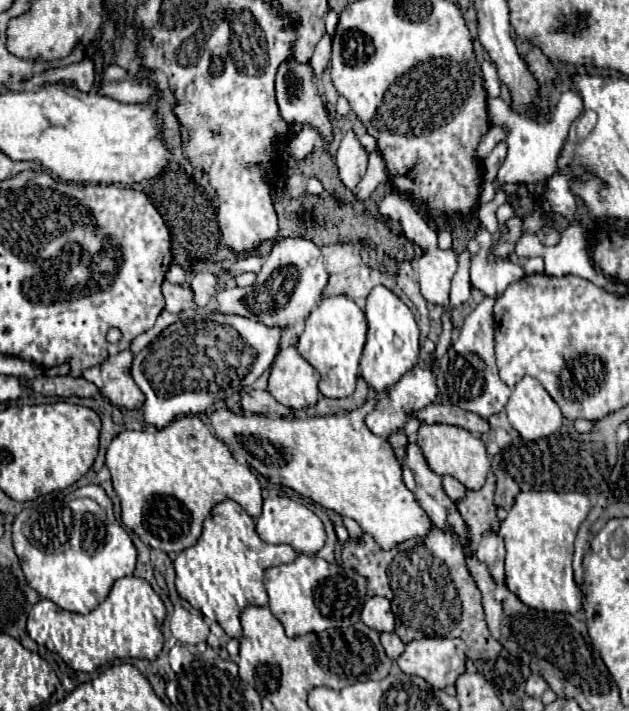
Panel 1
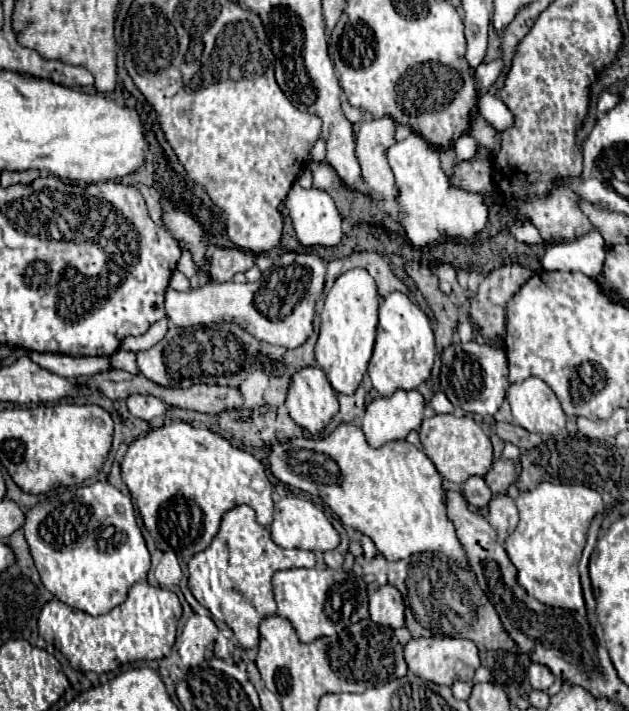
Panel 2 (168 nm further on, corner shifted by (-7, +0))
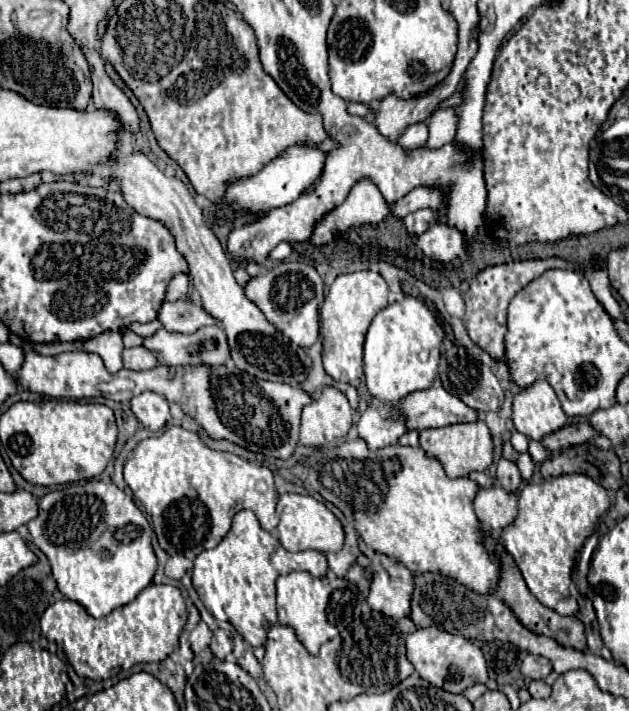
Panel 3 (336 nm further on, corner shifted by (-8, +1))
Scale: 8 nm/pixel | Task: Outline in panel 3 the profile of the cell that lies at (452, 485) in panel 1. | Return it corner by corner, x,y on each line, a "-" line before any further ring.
500,485
492,489
480,489
474,499
474,511
482,525
486,525
492,533
498,533
516,519
518,497

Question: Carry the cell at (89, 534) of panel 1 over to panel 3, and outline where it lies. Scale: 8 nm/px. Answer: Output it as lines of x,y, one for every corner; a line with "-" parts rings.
84,481
72,483
64,491
50,491
40,499
40,513
28,523
32,543
48,557
52,577
64,597
78,601
92,617
104,617
110,611
130,603
152,583
156,571
156,555
152,549
152,527
132,497
120,491
114,483

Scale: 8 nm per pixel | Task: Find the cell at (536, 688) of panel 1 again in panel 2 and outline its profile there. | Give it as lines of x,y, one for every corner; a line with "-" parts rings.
531,664
529,668
529,682
535,690
547,690
553,682
555,682
555,676
551,674
551,670
543,664

